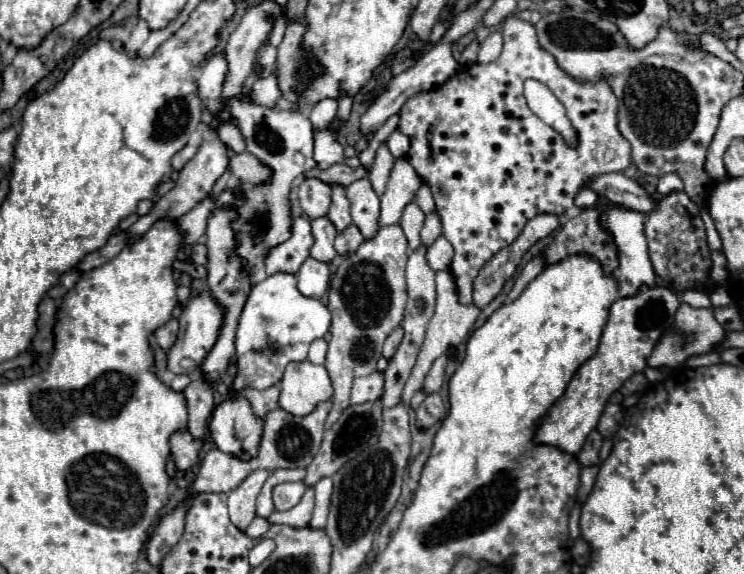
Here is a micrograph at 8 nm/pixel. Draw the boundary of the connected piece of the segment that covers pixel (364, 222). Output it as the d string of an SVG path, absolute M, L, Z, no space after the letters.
M358 179L346 187L350 207L352 207L352 221L362 231L366 239L370 239L379 229L380 201L374 189L370 187L368 179Z

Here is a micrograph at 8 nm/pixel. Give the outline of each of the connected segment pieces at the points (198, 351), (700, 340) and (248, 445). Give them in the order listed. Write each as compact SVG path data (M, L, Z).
M206 289L200 295L190 297L186 301L178 321L180 321L180 331L178 331L176 343L168 351L168 369L172 373L194 375L200 369L206 355L212 351L214 343L218 341L218 335L220 335L220 329L222 329L222 323L224 323L224 307L216 301L212 291Z
M686 303L680 305L678 313L676 313L676 321L674 325L660 337L660 341L656 343L652 355L648 357L648 365L650 367L672 367L678 369L684 365L684 361L692 355L700 355L700 353L708 353L714 349L714 345L718 345L724 339L724 329L722 325L714 319L712 309L694 309Z
M244 397L222 401L212 415L210 433L216 447L240 459L252 459L262 437L262 419L258 419Z

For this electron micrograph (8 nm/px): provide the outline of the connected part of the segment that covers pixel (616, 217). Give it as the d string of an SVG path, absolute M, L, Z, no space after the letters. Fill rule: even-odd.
M606 203L606 207L600 211L600 225L604 231L608 231L618 247L618 259L620 265L614 271L618 281L618 293L620 297L636 295L640 285L656 285L656 273L652 271L652 263L648 257L648 245L644 239L644 215L640 211L632 211L628 207L620 207L614 203Z

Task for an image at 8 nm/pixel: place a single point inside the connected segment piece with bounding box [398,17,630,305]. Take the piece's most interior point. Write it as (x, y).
(491, 164)

